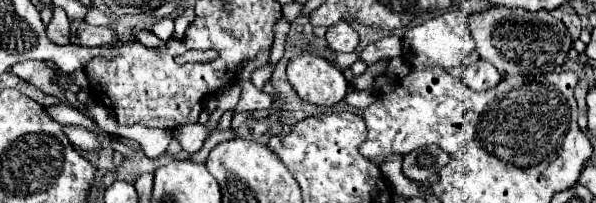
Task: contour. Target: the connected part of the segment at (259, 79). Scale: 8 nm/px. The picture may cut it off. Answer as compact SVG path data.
M263 65L261 69L257 69L257 73L251 75L251 83L253 83L257 89L263 89L263 85L271 79L271 73L273 73L273 67Z

